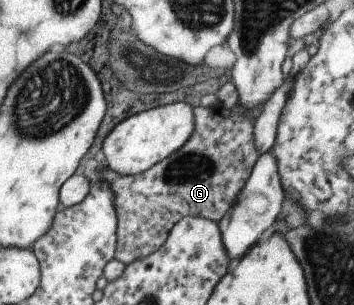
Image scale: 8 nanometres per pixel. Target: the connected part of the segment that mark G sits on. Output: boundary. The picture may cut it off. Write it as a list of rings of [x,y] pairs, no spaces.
[[[236,102],[231,108],[221,106],[194,108],[194,133],[190,139],[162,161],[140,175],[123,176],[112,171],[105,163],[102,165],[102,179],[110,183],[114,193],[117,219],[117,246],[115,259],[125,266],[133,261],[148,257],[158,251],[166,241],[170,230],[184,217],[204,217],[217,223],[236,203],[238,193],[244,189],[253,165],[259,158],[254,145],[254,123],[257,116],[247,114]]]

